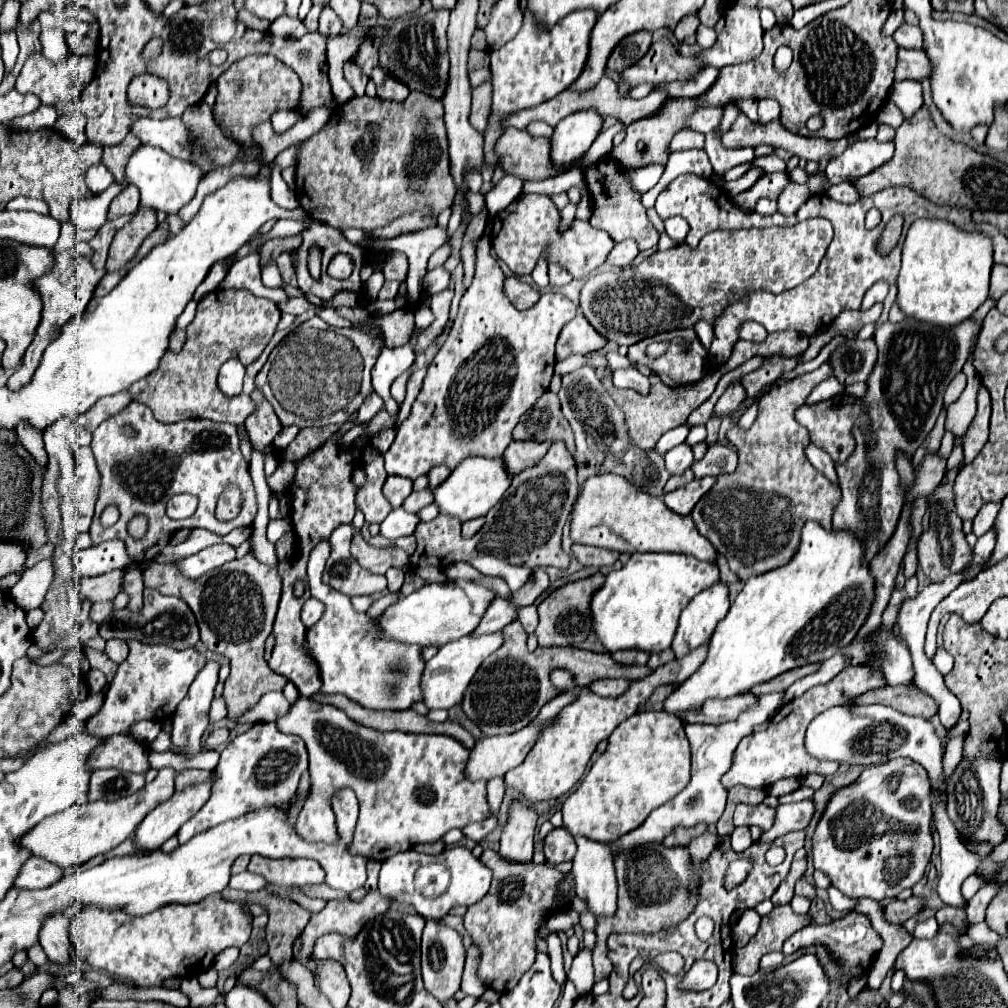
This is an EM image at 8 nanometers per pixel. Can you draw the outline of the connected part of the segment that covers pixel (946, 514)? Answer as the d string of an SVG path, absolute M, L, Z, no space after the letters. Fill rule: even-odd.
M957 468L949 470L945 474L945 484L939 484L929 496L927 496L927 506L929 506L929 528L919 536L917 540L917 556L919 556L919 566L923 574L931 582L939 582L949 572L959 572L959 568L967 566L967 560L971 560L971 548L965 540L965 534L961 530L963 520L957 516L955 510L955 494L953 494L953 484L957 478Z

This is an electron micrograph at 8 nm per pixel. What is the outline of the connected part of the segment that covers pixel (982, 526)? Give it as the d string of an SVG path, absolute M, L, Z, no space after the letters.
M989 502L987 506L983 506L973 520L973 534L981 536L983 532L987 532L995 524L999 510L1001 510L1001 502Z

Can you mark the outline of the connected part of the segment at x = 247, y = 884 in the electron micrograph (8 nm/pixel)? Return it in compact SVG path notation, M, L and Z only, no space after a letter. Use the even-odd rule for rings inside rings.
M241 872L237 876L231 876L231 884L229 888L235 888L235 890L245 890L245 892L257 892L261 888L267 888L267 880L263 880L261 876L255 876L251 872Z

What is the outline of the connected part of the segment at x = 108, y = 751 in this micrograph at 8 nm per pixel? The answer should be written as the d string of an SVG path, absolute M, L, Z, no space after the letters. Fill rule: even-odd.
M109 736L103 746L95 750L89 764L91 768L119 768L125 772L147 772L147 746L135 744L133 740L127 740L127 736Z

